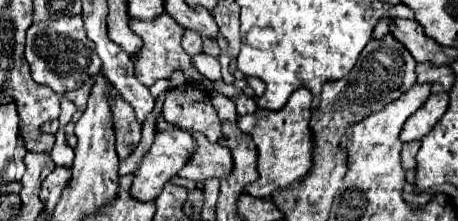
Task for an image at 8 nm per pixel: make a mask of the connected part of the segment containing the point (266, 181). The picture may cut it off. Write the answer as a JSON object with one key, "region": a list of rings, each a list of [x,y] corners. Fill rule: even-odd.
{"region":[[[298,88],[288,104],[282,110],[258,110],[256,114],[246,114],[238,118],[238,126],[242,132],[250,134],[252,140],[258,146],[258,172],[260,180],[252,182],[244,192],[266,198],[276,190],[284,190],[294,182],[300,182],[314,164],[314,134],[310,128],[310,116],[312,116],[312,92],[308,88]]]}

